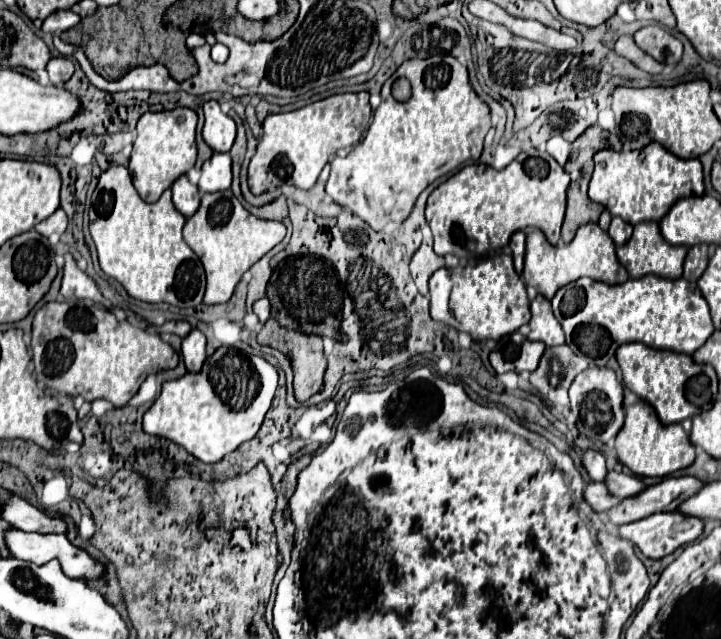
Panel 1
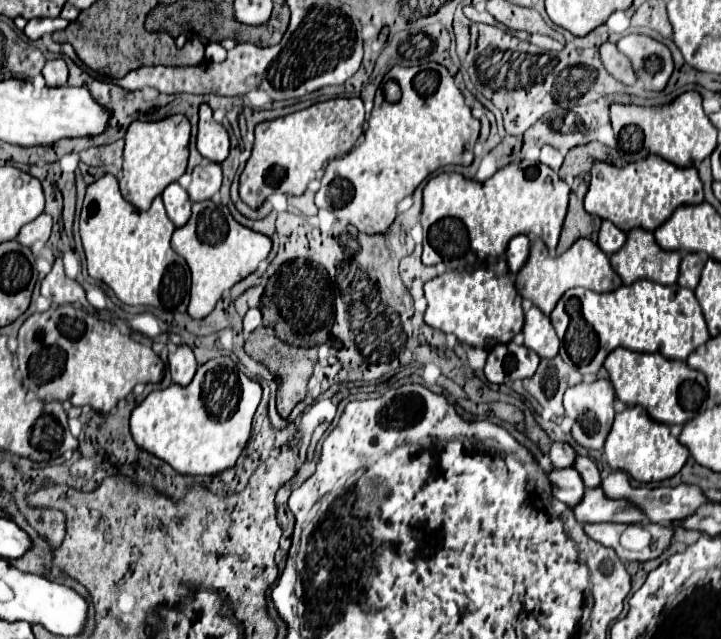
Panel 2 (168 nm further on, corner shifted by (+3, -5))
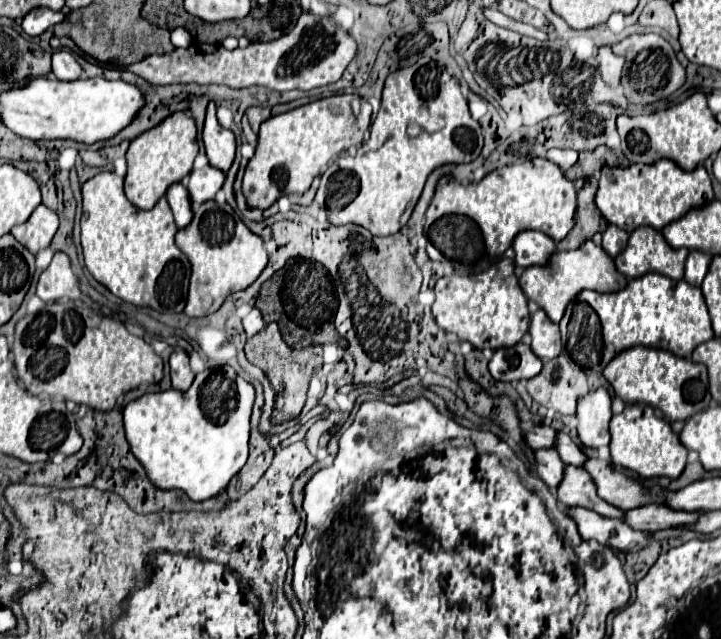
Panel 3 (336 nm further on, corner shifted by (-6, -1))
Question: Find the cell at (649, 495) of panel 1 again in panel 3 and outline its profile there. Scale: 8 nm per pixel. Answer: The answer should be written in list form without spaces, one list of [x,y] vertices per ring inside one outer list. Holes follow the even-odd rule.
[[[565,465],[565,481],[561,481],[561,485],[557,487],[557,501],[561,501],[565,507],[585,507],[597,511],[603,517],[623,517],[621,509],[597,497],[595,483],[591,481],[589,473],[573,465]]]

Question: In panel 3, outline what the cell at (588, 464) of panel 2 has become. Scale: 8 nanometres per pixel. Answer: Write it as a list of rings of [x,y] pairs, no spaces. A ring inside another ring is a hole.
[[[557,431],[557,445],[553,445],[553,449],[557,449],[561,461],[577,465],[577,467],[581,467],[585,463],[585,459],[587,459],[583,455],[583,451],[579,449],[579,445],[575,445],[565,431]]]

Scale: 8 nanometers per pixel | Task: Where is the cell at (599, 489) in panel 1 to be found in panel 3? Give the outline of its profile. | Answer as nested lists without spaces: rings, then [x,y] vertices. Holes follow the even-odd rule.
[[[535,449],[533,453],[537,463],[537,475],[545,481],[549,489],[555,489],[563,479],[565,463],[557,457],[555,449]]]

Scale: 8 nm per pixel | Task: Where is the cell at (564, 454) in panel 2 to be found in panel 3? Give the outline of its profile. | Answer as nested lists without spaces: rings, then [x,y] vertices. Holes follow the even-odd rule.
[[[537,425],[533,429],[525,429],[523,431],[523,441],[531,447],[531,449],[541,449],[541,447],[553,447],[555,443],[555,429],[547,427],[547,425]]]

